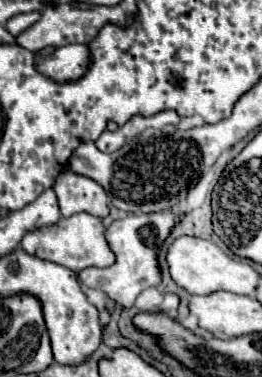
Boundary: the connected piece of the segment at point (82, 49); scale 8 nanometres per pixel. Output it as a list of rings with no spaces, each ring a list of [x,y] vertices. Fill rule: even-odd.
[[[69,44],[57,48],[51,56],[37,60],[37,70],[55,82],[77,80],[89,66],[89,50],[85,44]]]

